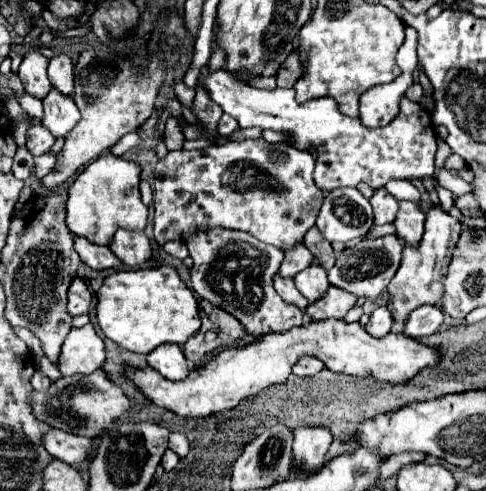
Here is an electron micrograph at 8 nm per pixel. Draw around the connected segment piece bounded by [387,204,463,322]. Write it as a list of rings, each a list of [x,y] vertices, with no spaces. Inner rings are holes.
[[[435,204],[427,210],[425,232],[423,232],[421,242],[417,246],[405,246],[403,248],[401,266],[387,288],[389,290],[387,308],[393,314],[395,322],[405,322],[405,316],[409,316],[409,312],[413,312],[419,306],[439,304],[441,292],[443,292],[445,268],[449,266],[449,260],[453,256],[453,250],[455,250],[455,244],[459,240],[461,230],[463,230],[461,222],[457,218],[449,216],[447,212],[443,212],[443,208],[439,204]]]

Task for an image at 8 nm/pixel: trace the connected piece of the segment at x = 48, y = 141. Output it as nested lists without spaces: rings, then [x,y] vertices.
[[[41,124],[37,126],[29,126],[27,130],[27,150],[33,154],[33,156],[41,156],[45,154],[51,146],[53,146],[55,138],[49,136],[49,132],[45,132],[45,128],[41,128]]]

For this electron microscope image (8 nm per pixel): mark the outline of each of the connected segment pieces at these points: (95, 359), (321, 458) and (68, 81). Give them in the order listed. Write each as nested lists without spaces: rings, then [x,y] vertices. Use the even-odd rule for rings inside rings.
[[[91,324],[83,328],[73,328],[63,346],[57,360],[57,368],[63,376],[73,374],[91,374],[99,370],[105,362],[105,344],[97,336]]]
[[[297,426],[293,430],[293,460],[301,462],[301,472],[313,472],[321,468],[327,460],[327,450],[333,440],[329,428],[325,426]]]
[[[59,54],[49,62],[49,80],[55,90],[63,96],[71,96],[73,92],[73,62],[67,54]]]

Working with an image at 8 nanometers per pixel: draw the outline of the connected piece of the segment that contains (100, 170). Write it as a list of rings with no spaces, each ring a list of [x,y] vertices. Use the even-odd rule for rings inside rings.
[[[101,154],[93,160],[69,186],[69,196],[65,202],[67,208],[67,228],[75,236],[83,236],[93,244],[109,244],[113,232],[119,228],[125,230],[143,230],[147,224],[147,206],[141,202],[139,194],[139,164],[125,160],[113,154]]]

